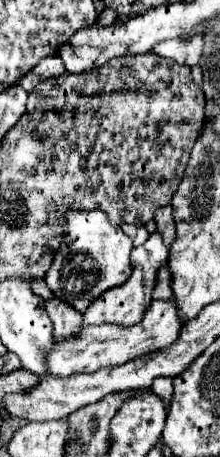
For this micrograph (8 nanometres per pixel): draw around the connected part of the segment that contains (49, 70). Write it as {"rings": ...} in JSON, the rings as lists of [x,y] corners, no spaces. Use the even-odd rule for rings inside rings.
{"rings":[[[58,56],[44,58],[44,60],[40,60],[40,62],[18,82],[18,86],[22,86],[26,92],[32,92],[32,88],[34,88],[38,82],[63,74],[66,70],[64,66],[61,65],[63,64],[61,64]]]}

